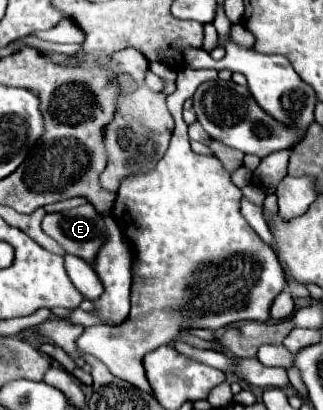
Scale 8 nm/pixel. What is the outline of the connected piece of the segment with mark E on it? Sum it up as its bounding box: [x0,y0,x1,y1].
[41,203,103,263]

